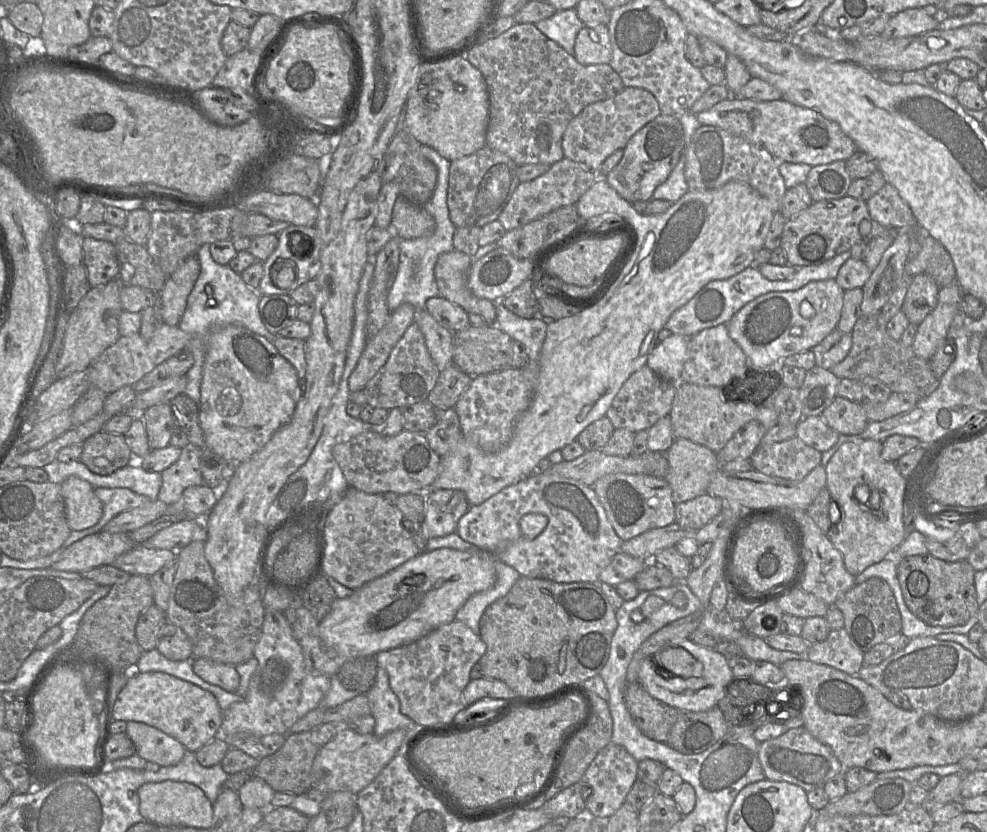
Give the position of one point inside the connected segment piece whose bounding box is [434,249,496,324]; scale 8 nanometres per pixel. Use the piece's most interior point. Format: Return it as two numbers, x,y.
451,270

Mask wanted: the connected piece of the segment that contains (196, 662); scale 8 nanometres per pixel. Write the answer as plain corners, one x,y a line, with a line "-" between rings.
194,657
191,659
191,664
195,674
204,681
228,692
237,692
240,676
234,666

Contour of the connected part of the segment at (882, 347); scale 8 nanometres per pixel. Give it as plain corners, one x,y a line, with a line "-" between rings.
861,315
852,330
852,347
848,355
831,371
838,379
861,380
871,376
886,384
892,392
914,393
924,398
939,386
929,360
915,354
912,347
905,346
900,340
894,340
881,325
877,315

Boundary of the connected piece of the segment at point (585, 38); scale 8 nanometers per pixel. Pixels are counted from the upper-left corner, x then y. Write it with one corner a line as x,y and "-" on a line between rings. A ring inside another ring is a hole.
584,25
577,34
574,58
581,65
609,64
612,46
606,25

